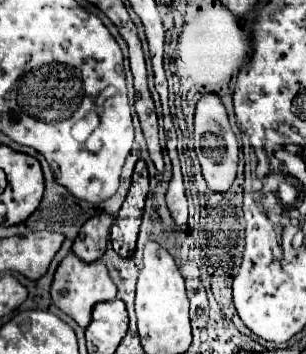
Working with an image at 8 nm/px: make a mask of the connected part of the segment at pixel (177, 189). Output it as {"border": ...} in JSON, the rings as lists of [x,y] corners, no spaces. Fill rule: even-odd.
{"border":[[[167,140],[167,154],[173,162],[173,178],[167,188],[167,208],[171,210],[175,224],[181,226],[181,224],[187,224],[187,196],[183,188],[179,158],[177,158],[177,140]]]}

